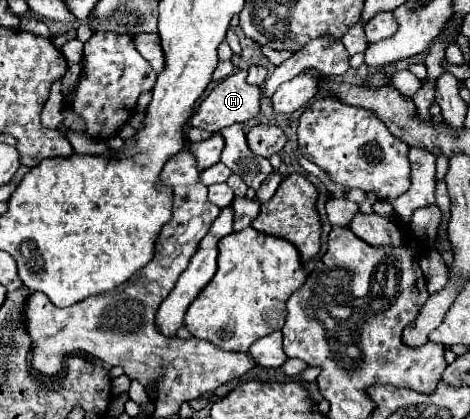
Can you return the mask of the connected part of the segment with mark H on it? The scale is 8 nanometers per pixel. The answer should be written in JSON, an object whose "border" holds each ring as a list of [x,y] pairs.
{"border":[[[238,70],[234,74],[230,74],[228,78],[224,78],[204,100],[202,104],[198,106],[196,114],[190,118],[190,124],[194,128],[200,128],[200,130],[208,130],[208,132],[218,132],[230,124],[236,124],[236,122],[246,122],[250,118],[254,118],[258,112],[260,112],[260,88],[258,86],[250,86],[246,82],[246,76],[248,72],[246,70]]]}

